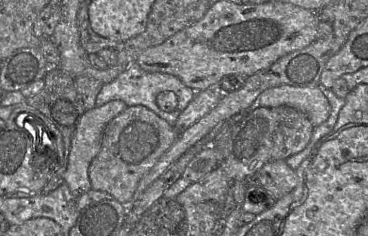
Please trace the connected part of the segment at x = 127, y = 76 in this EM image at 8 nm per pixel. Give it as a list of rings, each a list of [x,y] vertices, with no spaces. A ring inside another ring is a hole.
[[[134,61],[113,81],[102,86],[96,98],[96,106],[102,106],[111,100],[124,101],[127,106],[143,105],[155,112],[162,119],[166,120],[170,125],[174,126],[180,112],[187,107],[195,94],[196,91],[185,85],[178,77],[167,73],[145,71],[136,61]],[[167,90],[173,91],[178,97],[177,109],[172,112],[163,111],[156,102],[157,95]]]

